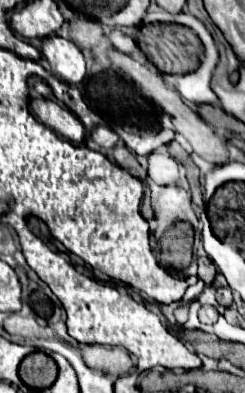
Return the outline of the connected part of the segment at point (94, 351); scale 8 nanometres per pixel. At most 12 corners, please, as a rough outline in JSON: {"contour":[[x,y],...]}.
{"contour":[[83,345],[89,367],[113,377],[134,367],[122,347]]}

